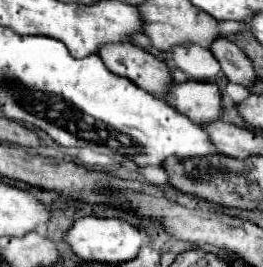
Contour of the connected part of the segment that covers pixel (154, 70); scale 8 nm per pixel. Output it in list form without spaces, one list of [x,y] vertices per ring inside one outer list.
[[[128,41],[106,43],[98,51],[100,59],[112,73],[130,79],[148,93],[164,95],[164,89],[172,85],[172,75],[166,63]]]

